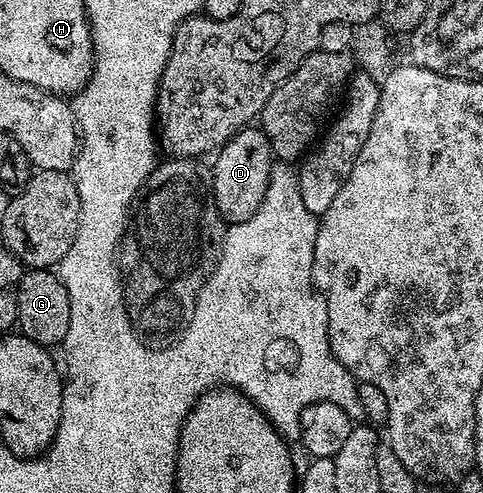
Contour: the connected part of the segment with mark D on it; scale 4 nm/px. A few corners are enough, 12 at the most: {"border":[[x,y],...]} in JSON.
{"border":[[259,126],[227,139],[211,164],[220,218],[254,217],[274,162]]}

